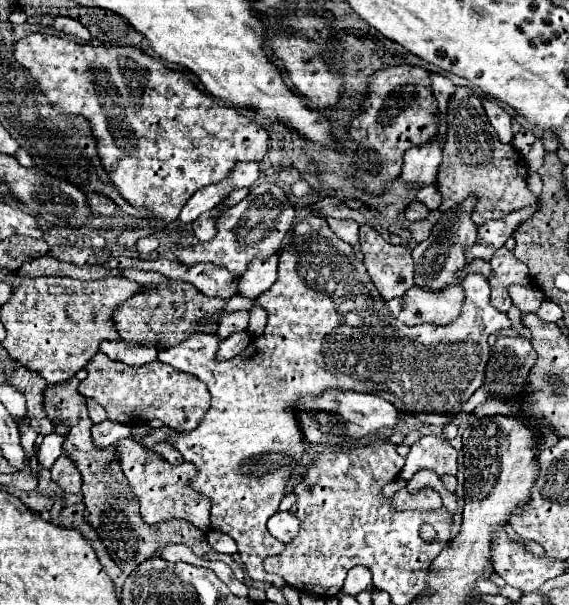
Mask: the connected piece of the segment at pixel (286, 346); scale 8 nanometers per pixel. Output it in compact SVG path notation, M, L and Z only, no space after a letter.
M309 214L307 218L303 218L301 222L297 222L293 226L293 234L291 234L291 240L289 244L283 246L283 252L279 254L279 280L277 284L273 284L269 290L265 290L259 298L255 300L256 305L260 305L265 308L267 312L267 328L265 328L265 334L261 338L255 338L251 342L251 352L249 354L239 354L235 356L233 360L227 360L227 362L217 362L215 360L215 352L221 344L221 340L217 338L217 334L193 334L189 336L183 344L177 344L173 348L165 348L165 350L159 350L159 360L167 363L179 371L195 374L195 376L205 376L205 384L209 388L209 394L211 394L211 406L205 414L205 418L201 420L201 424L197 424L195 430L189 430L189 432L177 432L173 436L167 436L167 442L177 448L183 456L185 462L193 462L197 466L197 476L193 478L191 482L191 490L195 492L201 492L205 494L209 500L211 500L211 528L217 530L217 532L225 532L229 534L235 542L237 542L237 552L239 552L239 558L241 562L245 564L245 572L249 574L251 580L259 580L259 582L269 582L277 588L283 588L283 586L289 586L281 576L277 574L269 574L265 572L263 568L263 560L271 554L279 554L285 544L279 542L277 538L273 538L269 532L267 532L267 520L277 512L277 506L281 502L281 498L285 496L285 492L293 486L295 482L295 468L299 466L301 462L301 456L303 456L303 450L305 450L305 442L303 442L303 434L299 430L299 424L297 424L297 412L293 410L293 406L297 404L297 400L301 396L319 396L323 390L327 388L341 388L341 390L355 390L355 392L371 392L371 394L377 394L377 396L383 396L385 400L389 400L391 404L399 404L401 400L405 400L405 406L397 406L397 410L401 414L411 414L411 416L421 416L421 420L425 424L435 424L435 426L443 426L443 424L449 424L449 422L455 422L457 414L459 414L459 408L463 402L467 402L471 398L471 394L483 384L483 378L485 378L485 366L487 366L487 360L489 360L489 344L487 344L487 338L501 330L501 328L509 328L513 326L511 320L507 318L507 314L495 310L491 304L489 304L489 284L487 284L487 278L481 276L481 274L467 274L467 278L463 278L463 294L465 294L465 300L463 300L463 308L461 308L461 314L457 320L445 324L445 326L437 326L437 324L421 324L421 326L405 326L405 322L393 318L393 314L389 314L389 308L385 304L385 300L381 298L379 290L373 286L367 270L365 270L365 264L361 260L355 258L355 252L353 252L353 246L341 242L337 238L337 234L333 234L333 230L329 230L329 224L325 218L321 216L315 216L315 214Z

